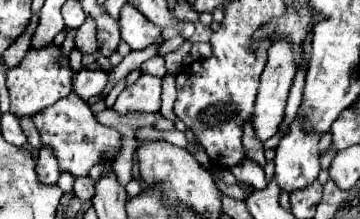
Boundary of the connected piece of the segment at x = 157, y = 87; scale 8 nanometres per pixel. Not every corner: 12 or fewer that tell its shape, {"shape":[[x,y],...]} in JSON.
{"shape":[[142,74],[124,88],[114,110],[158,112],[162,80]]}

